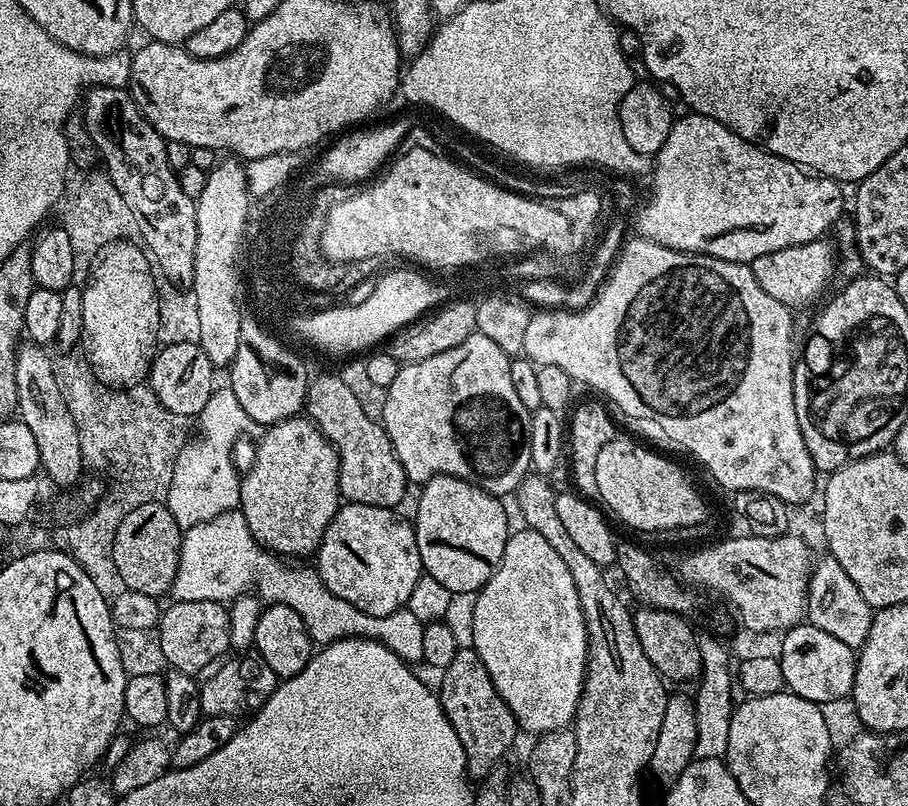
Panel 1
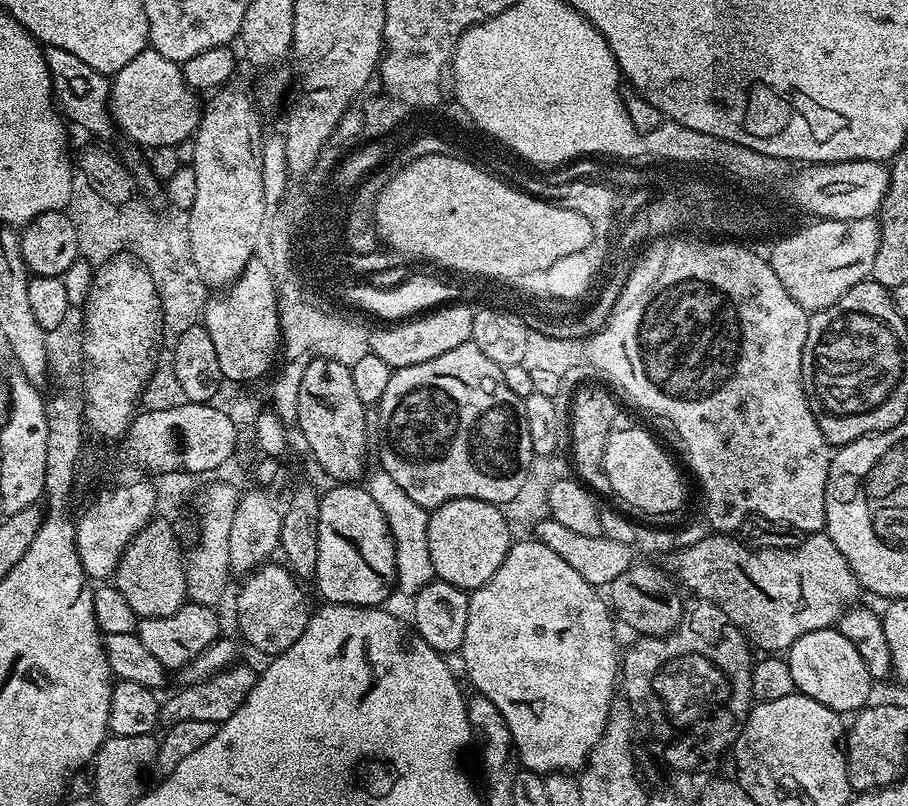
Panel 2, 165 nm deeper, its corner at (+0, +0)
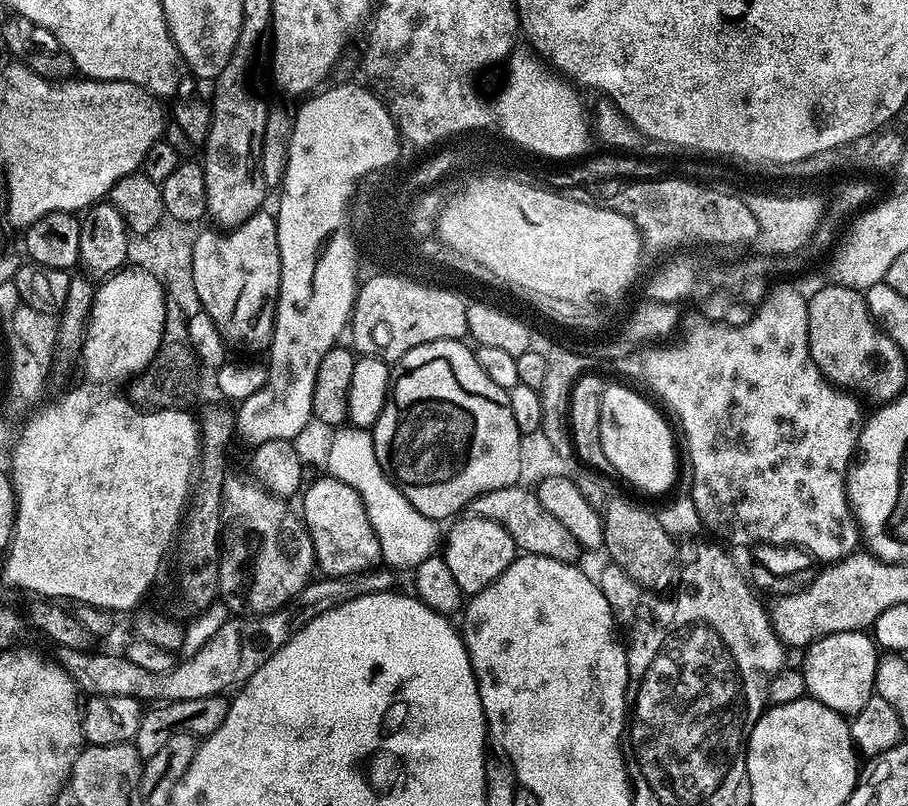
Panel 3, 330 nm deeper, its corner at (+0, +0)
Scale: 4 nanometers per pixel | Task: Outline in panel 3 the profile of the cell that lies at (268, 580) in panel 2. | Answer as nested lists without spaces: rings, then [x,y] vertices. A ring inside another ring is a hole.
[[[232,474],[225,475],[224,478],[224,506],[222,516],[226,523],[222,528],[222,547],[220,550],[220,594],[219,599],[228,605],[228,611],[232,614],[247,614],[249,616],[265,616],[267,612],[276,612],[279,608],[284,608],[290,601],[299,594],[306,585],[313,579],[314,569],[317,567],[316,555],[314,554],[314,546],[312,539],[308,533],[308,529],[304,527],[303,519],[299,515],[296,516],[287,508],[285,501],[281,497],[265,491],[260,487],[259,483],[251,482],[247,484],[244,480]]]

